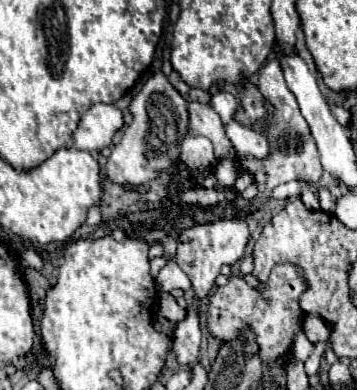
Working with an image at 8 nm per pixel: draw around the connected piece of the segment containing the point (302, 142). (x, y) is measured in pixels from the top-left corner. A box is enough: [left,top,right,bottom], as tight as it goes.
[235,59,321,201]

